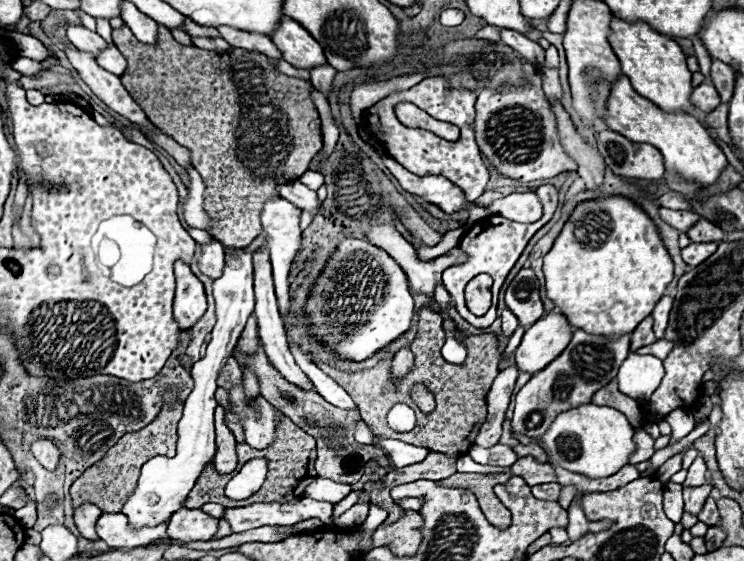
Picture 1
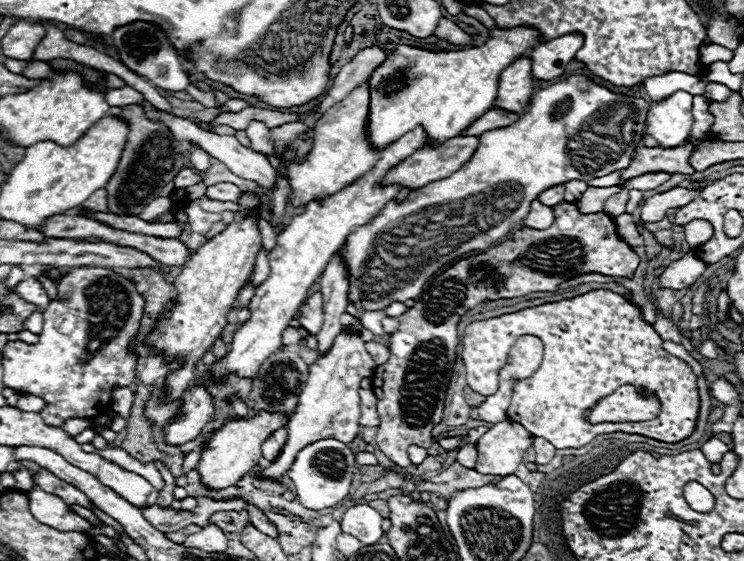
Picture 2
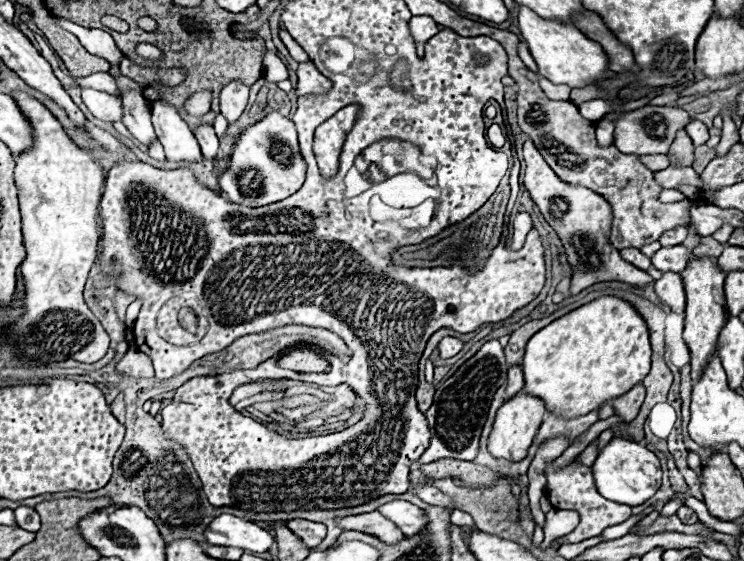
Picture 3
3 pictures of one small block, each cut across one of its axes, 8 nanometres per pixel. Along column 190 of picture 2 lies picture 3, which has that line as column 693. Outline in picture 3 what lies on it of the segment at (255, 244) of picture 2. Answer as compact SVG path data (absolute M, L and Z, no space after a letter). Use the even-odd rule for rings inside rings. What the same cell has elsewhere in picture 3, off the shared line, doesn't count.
M692 256L684 272L680 274L686 290L686 322L684 322L684 342L692 354L692 380L698 380L702 366L708 364L708 358L714 356L716 340L726 322L726 298L724 298L724 272L718 270L714 258Z

